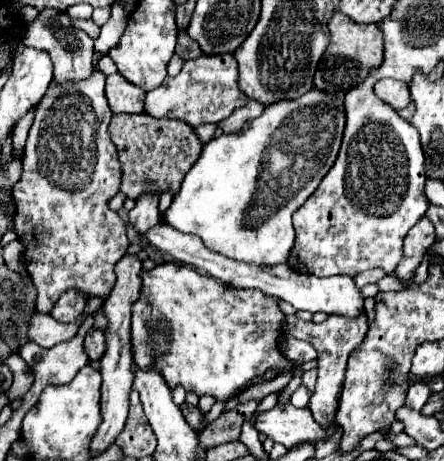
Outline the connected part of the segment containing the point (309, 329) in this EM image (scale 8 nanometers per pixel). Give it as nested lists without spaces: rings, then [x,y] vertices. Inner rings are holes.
[[[288,315],[282,319],[282,329],[284,329],[284,333],[294,335],[296,339],[312,343],[314,349],[318,351],[318,381],[314,387],[314,395],[310,397],[308,409],[312,411],[314,419],[318,419],[318,423],[322,427],[330,427],[334,423],[334,417],[338,411],[338,397],[340,397],[340,391],[344,385],[344,373],[346,373],[348,357],[362,343],[362,339],[368,331],[366,315],[362,315],[362,319],[346,319],[346,317],[330,315],[324,323],[302,321],[296,315]]]

